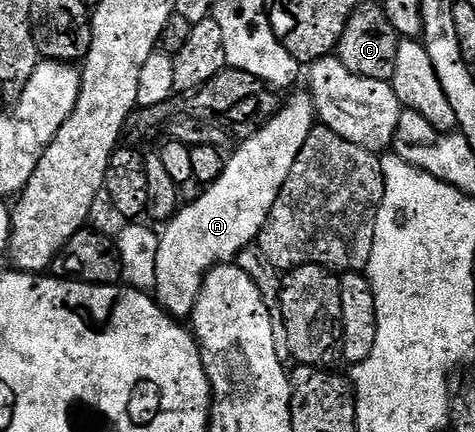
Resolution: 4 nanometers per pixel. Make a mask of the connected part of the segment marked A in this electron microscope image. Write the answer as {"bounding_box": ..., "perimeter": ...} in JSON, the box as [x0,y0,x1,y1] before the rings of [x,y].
{"bounding_box":[153,93,316,320],"perimeter":[[[310,93],[295,94],[288,102],[286,99],[274,116],[257,133],[250,134],[238,143],[239,147],[226,159],[218,180],[210,183],[204,189],[207,191],[200,198],[193,199],[188,206],[186,203],[175,217],[162,227],[157,248],[156,282],[153,294],[159,305],[171,317],[180,320],[190,319],[199,295],[199,288],[207,272],[215,266],[238,259],[240,252],[258,239],[264,224],[267,223],[273,204],[277,204],[277,196],[285,180],[289,180],[289,172],[293,172],[293,164],[297,164],[297,156],[301,148],[305,148],[305,140],[309,140],[311,131],[316,125],[315,104]]]}

